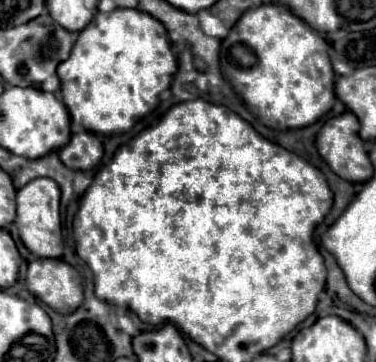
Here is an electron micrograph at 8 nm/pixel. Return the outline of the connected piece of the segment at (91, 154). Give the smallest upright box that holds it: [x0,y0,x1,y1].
[58,132,104,170]

